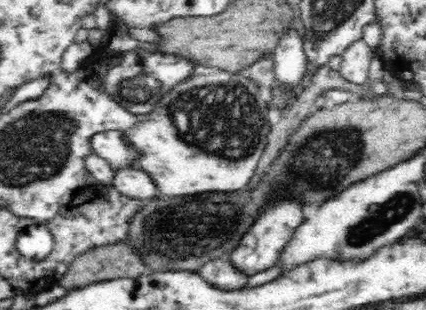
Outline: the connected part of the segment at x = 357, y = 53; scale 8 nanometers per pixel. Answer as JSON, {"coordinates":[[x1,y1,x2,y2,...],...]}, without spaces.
{"coordinates":[[362,38,354,40,341,54,342,62,339,73,342,78,354,84,364,84,368,80,370,72,370,62,374,58,374,53,370,46]]}

